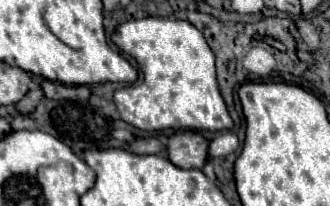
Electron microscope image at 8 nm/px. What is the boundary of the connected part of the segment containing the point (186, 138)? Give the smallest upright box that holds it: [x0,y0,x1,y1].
[168,131,208,169]

